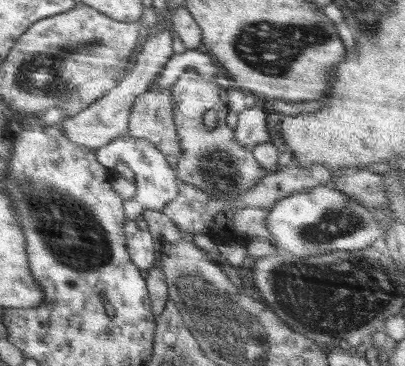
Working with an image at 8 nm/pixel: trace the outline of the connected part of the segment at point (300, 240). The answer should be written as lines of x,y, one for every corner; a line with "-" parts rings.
328,185
283,198
269,209
266,220
268,233
272,235
276,248
280,252
286,251
303,258
324,255
335,250
365,249
379,238
384,238
372,210
354,203

